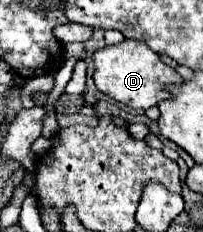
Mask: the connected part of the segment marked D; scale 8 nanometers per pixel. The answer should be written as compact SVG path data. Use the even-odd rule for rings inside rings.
M123 41L119 45L99 49L93 55L93 61L95 61L93 75L95 87L107 97L133 109L149 109L159 101L169 99L171 93L167 91L167 85L179 85L183 81L175 69L167 67L161 61L161 57L141 41Z

